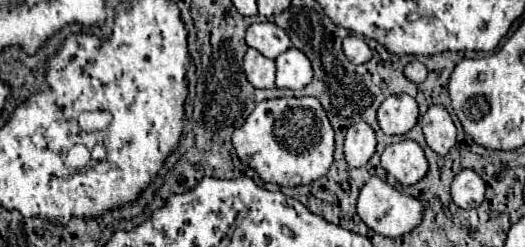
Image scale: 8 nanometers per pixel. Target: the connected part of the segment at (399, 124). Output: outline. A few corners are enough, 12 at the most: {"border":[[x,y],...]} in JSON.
{"border":[[391,95],[377,111],[385,135],[415,127],[417,101]]}

